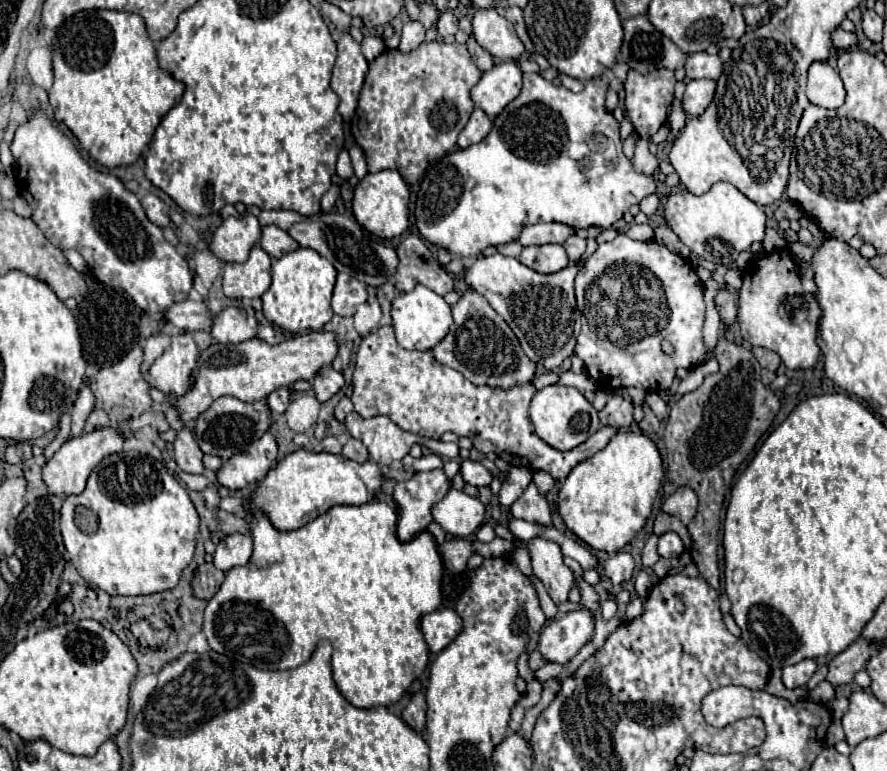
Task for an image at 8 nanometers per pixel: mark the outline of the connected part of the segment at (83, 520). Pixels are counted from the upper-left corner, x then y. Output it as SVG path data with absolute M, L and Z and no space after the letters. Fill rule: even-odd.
M125 450L101 460L91 472L87 488L77 496L65 498L61 508L61 536L73 566L87 584L111 596L155 594L175 588L181 572L189 566L199 536L199 516L187 490L167 472L163 462L135 450Z

